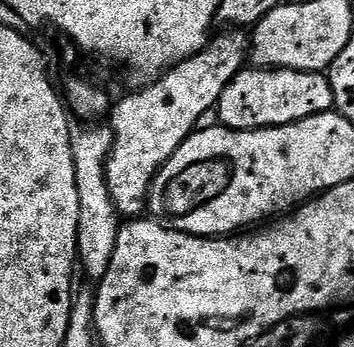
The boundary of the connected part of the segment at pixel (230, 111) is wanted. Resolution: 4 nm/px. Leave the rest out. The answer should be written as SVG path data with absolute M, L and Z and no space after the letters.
M245 68L230 80L230 84L226 84L218 103L218 122L229 130L264 130L267 126L285 126L315 114L327 114L333 107L334 92L328 83L327 73Z

